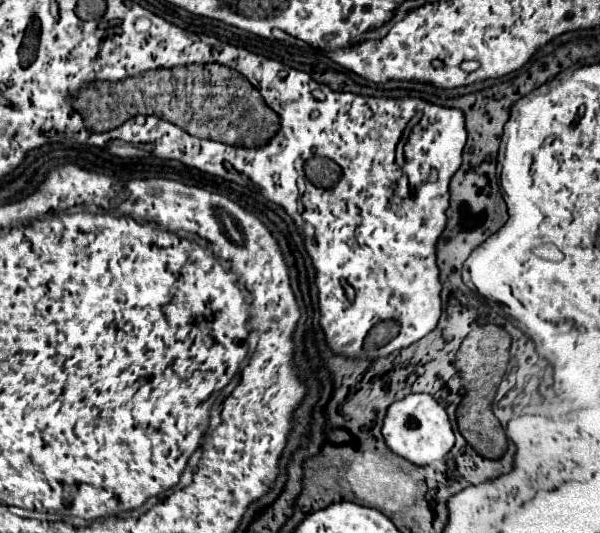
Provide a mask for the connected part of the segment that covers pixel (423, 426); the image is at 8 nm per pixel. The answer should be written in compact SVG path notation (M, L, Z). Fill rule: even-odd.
M414 393L392 403L384 419L382 435L396 455L406 457L414 465L428 465L442 459L454 447L454 431L444 407L440 407L438 401L426 393Z

